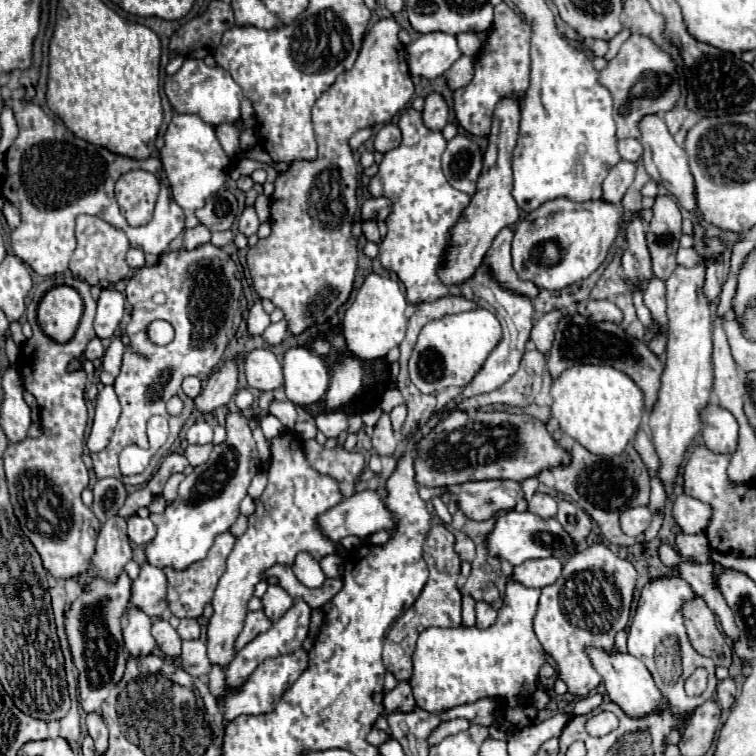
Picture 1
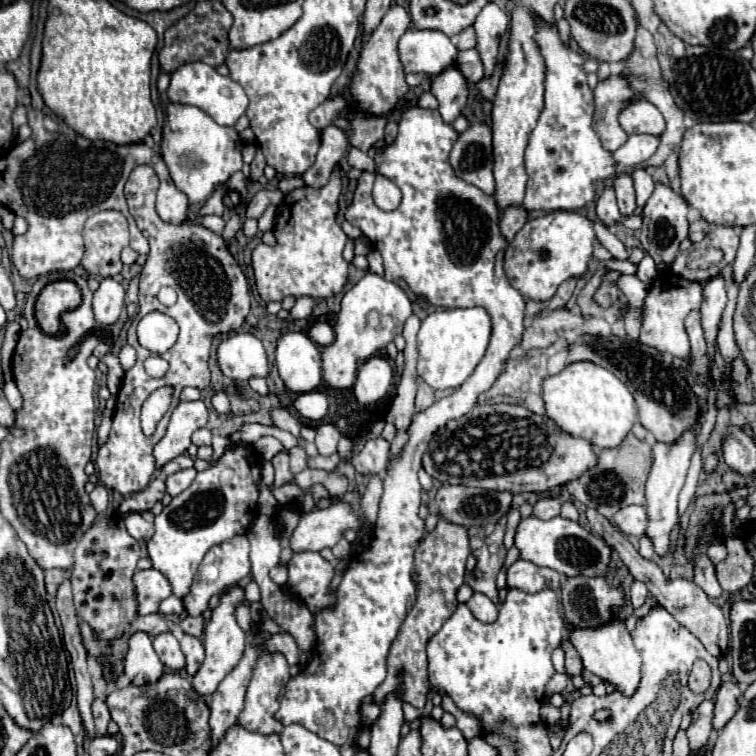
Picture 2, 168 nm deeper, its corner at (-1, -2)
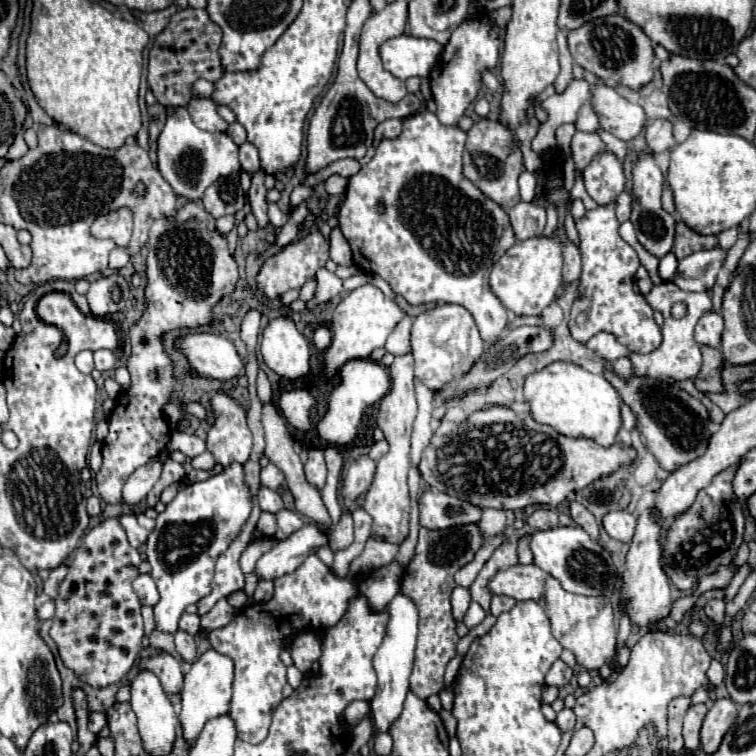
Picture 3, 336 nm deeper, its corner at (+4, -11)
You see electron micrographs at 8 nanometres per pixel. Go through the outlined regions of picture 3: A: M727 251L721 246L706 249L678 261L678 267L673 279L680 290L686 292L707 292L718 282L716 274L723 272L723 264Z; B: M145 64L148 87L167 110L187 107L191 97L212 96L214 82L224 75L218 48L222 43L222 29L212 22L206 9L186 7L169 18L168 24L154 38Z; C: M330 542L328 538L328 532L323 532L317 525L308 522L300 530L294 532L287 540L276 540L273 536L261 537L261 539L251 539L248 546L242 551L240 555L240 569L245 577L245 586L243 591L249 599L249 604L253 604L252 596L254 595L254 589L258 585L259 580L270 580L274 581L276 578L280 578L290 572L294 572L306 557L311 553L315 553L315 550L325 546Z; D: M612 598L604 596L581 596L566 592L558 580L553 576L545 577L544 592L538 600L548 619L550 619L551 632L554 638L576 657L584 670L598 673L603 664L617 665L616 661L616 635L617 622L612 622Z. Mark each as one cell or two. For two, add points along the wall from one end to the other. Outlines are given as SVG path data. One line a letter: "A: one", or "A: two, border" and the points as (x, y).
A: one
B: two, border (213, 82), (200, 77), (191, 86), (190, 91), (193, 95)
C: two, border (279, 541), (255, 562), (253, 574), (258, 580)
D: one

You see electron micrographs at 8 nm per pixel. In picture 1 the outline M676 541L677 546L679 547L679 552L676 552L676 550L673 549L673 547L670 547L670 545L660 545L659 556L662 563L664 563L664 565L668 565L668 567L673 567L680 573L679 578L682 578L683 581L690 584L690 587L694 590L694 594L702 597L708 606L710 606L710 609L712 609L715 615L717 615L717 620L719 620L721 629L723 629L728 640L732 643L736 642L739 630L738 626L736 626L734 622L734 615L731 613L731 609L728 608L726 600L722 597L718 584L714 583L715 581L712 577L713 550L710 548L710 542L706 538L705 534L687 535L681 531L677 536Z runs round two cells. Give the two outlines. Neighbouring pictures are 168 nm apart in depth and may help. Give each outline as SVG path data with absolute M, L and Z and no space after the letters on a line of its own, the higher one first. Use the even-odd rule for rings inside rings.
M680 531L676 541L681 557L693 564L713 563L713 550L705 534L687 535Z
M666 544L660 545L659 556L664 565L673 567L680 573L679 578L690 584L695 595L702 597L706 601L710 609L717 615L717 620L719 620L725 636L732 643L736 642L739 634L738 626L734 622L731 609L728 608L726 600L720 593L718 584L714 583L712 577L713 563L693 564L685 557L681 557L673 547Z

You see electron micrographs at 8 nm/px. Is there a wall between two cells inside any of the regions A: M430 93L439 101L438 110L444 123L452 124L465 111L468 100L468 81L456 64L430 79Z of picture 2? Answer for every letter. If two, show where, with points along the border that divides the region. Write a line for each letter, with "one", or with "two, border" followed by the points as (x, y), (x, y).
A: one

